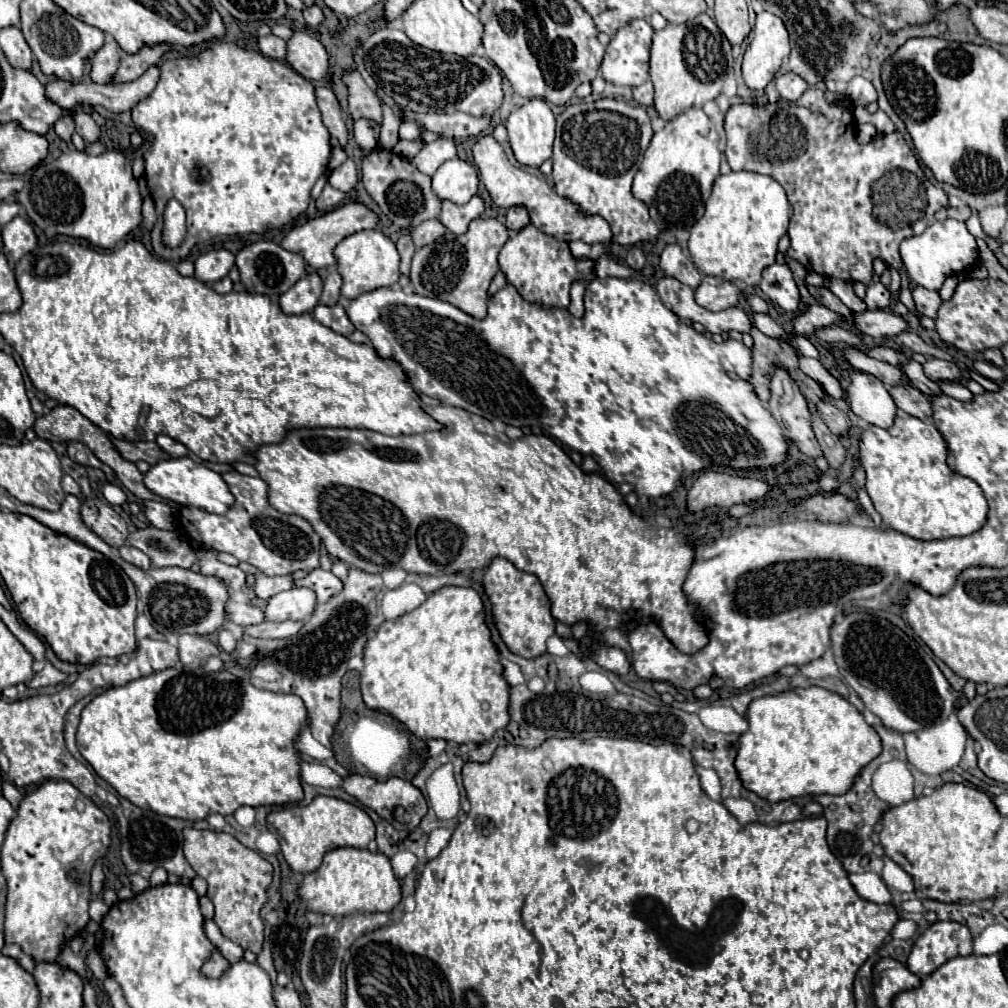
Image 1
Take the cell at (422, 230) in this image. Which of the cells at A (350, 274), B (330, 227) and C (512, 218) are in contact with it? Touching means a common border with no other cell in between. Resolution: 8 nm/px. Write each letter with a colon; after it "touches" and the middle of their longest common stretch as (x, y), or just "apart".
A: apart
B: apart
C: apart

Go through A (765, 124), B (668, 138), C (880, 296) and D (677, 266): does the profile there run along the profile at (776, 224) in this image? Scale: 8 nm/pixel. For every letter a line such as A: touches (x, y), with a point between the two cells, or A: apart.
A: touches (779, 184)
B: touches (705, 202)
C: apart
D: touches (694, 264)

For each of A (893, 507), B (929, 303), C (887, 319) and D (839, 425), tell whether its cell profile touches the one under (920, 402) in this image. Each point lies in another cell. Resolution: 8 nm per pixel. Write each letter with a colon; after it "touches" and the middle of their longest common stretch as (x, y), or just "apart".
A: touches (917, 417)
B: apart
C: apart
D: apart

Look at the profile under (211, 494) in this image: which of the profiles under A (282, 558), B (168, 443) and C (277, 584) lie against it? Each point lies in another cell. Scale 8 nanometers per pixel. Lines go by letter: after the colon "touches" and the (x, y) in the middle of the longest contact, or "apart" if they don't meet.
A: touches (214, 512)
B: touches (179, 457)
C: apart

